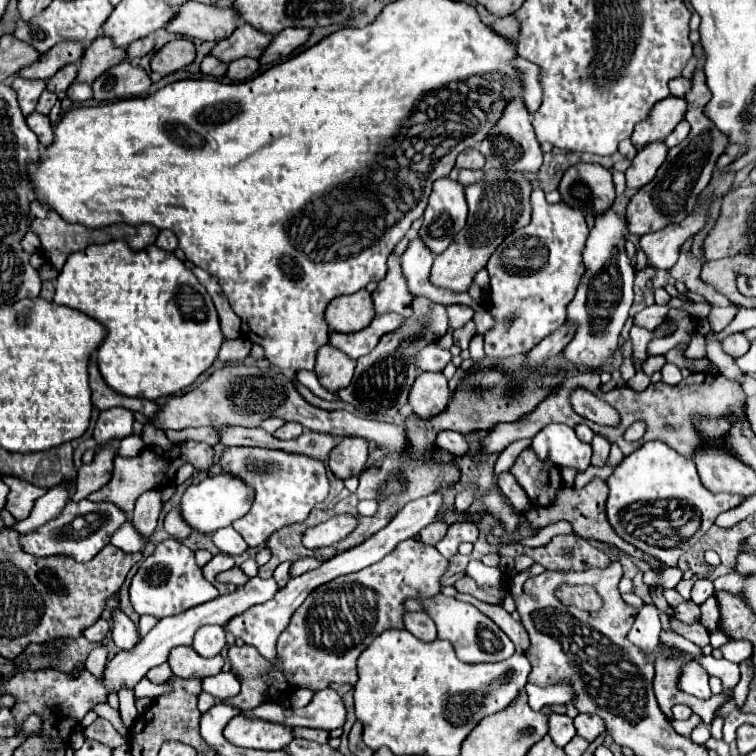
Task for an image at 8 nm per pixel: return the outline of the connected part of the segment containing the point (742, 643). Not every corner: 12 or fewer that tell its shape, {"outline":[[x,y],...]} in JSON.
{"outline":[[730,640],[720,652],[730,662],[752,656],[750,640]]}

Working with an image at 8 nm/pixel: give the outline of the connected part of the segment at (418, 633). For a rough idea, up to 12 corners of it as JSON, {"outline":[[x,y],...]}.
{"outline":[[406,612],[404,628],[424,642],[436,640],[436,626],[424,612]]}

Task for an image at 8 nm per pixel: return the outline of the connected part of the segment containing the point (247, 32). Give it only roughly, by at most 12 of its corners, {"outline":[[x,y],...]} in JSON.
{"outline":[[250,24],[216,42],[210,56],[232,62],[258,58],[270,42]]}

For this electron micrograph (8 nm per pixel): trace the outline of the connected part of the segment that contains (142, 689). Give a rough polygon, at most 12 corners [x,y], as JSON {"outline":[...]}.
{"outline":[[142,678],[136,686],[136,698],[156,698],[162,692],[170,692],[168,684],[154,686],[148,678]]}

